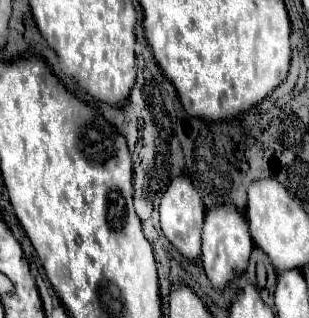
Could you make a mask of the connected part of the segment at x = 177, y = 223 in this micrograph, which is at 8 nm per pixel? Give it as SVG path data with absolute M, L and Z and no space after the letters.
M180 175L176 181L172 181L162 195L160 201L160 223L162 223L162 233L166 239L182 253L182 257L196 261L200 257L200 247L202 247L202 223L204 223L204 203L200 195L196 193L194 185L188 181L188 177Z

